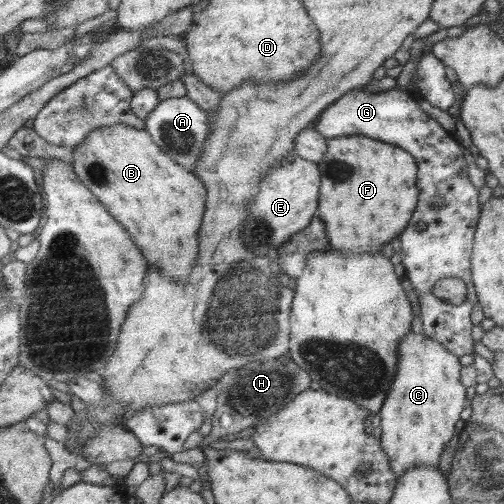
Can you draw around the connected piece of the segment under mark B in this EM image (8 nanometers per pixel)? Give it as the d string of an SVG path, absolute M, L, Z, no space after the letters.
M125 123L93 130L87 142L71 150L78 178L129 230L136 245L145 250L145 258L155 258L151 266L186 283L197 256L197 228L205 204L204 183L165 154L149 131Z

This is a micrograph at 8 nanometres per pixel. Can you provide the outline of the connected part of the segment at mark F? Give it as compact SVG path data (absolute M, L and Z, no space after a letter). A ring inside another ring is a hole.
M365 136L326 138L325 145L325 154L317 164L320 176L317 216L325 226L331 248L355 254L379 250L381 244L405 228L415 209L418 198L415 160L401 148Z

